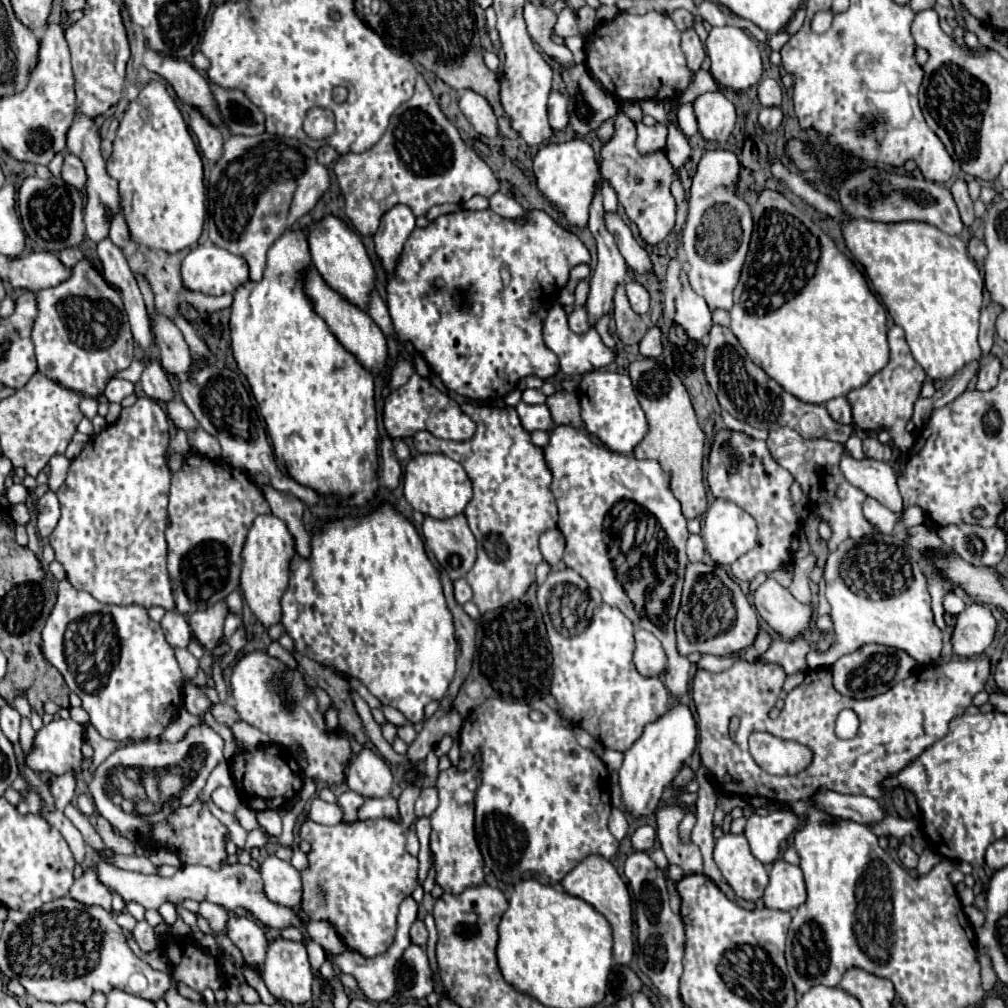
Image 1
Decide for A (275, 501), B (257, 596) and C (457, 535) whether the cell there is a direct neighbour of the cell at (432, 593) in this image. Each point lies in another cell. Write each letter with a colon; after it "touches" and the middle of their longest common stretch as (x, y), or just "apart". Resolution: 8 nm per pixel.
A: touches (309, 549)
B: touches (286, 588)
C: touches (425, 545)

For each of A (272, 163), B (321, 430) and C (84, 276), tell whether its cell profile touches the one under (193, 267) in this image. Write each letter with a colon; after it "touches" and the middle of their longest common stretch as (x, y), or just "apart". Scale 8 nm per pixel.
A: touches (233, 254)
B: touches (240, 286)
C: apart

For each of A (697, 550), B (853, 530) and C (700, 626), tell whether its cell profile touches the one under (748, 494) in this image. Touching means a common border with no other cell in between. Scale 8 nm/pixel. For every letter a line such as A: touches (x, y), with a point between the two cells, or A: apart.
A: apart
B: touches (778, 462)
C: touches (733, 577)

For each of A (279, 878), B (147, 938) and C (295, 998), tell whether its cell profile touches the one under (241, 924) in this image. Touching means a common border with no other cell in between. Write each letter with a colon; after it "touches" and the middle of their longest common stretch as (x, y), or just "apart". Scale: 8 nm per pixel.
A: apart
B: apart
C: touches (264, 957)

